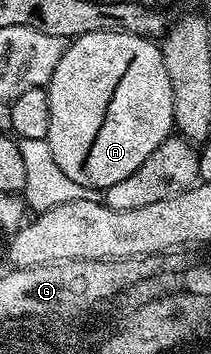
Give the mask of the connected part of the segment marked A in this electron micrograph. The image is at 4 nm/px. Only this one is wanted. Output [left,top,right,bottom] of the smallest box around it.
[47,30,174,192]

